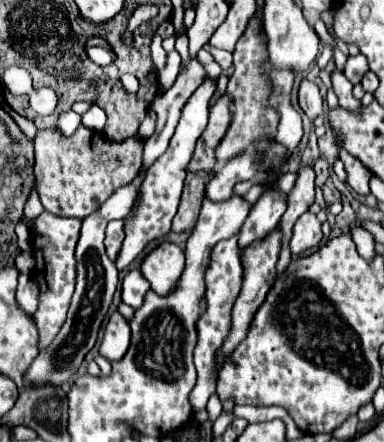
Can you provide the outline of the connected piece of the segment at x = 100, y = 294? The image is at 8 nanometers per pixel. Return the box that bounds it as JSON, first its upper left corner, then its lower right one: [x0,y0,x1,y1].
[23,168,145,388]

